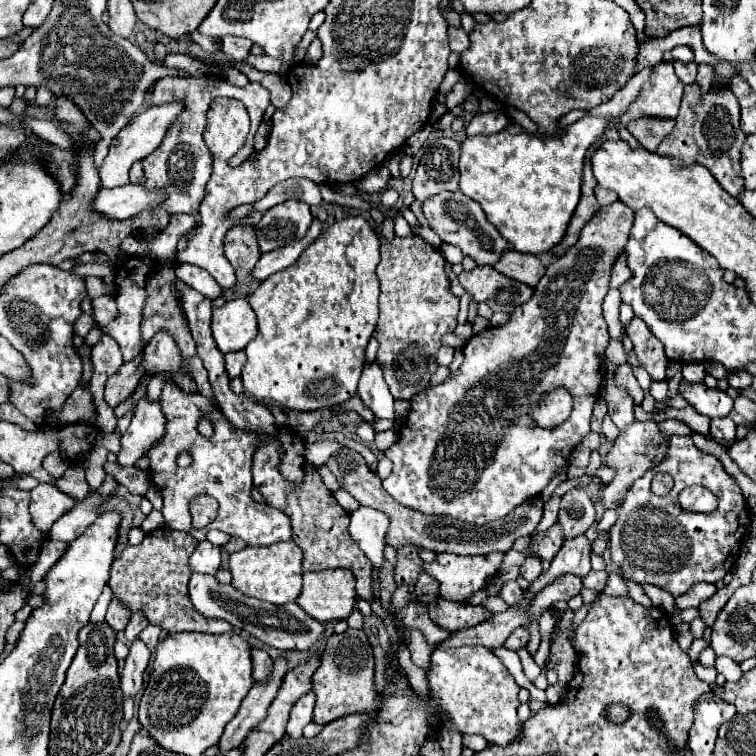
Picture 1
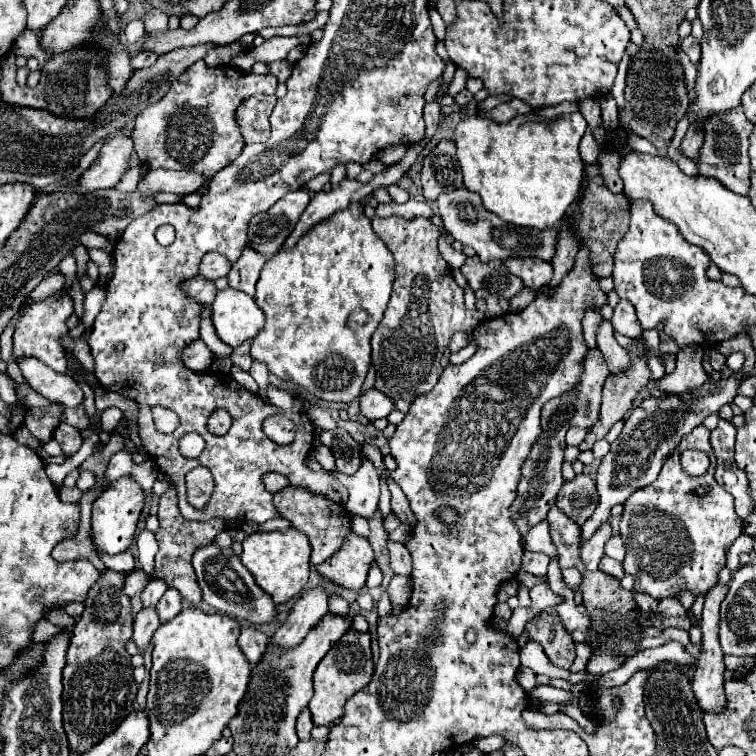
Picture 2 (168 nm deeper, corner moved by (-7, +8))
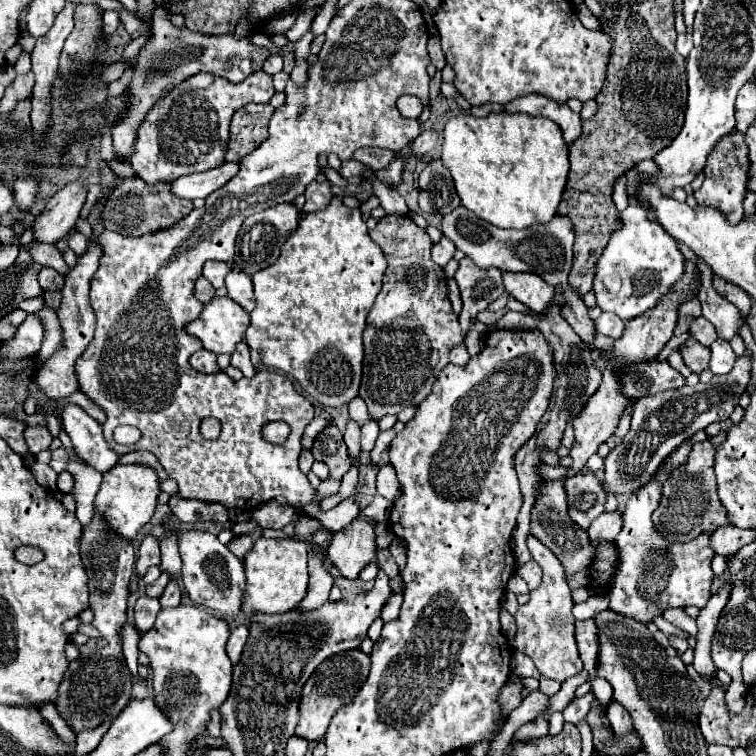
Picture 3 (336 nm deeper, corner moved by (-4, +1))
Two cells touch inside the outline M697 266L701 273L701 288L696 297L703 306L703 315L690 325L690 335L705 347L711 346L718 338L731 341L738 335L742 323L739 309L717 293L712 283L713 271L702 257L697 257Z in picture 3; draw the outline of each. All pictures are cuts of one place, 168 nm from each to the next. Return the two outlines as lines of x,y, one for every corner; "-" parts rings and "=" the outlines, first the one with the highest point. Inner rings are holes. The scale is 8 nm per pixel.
697,257
697,266
701,273
701,288
696,297
703,306
702,316
715,327
718,338
731,341
735,335
738,335
742,323
739,309
717,293
712,283
713,271
702,257
=
703,316
695,318
695,321
690,325
689,332
694,339
697,339
705,347
711,346
718,339
718,333
715,327

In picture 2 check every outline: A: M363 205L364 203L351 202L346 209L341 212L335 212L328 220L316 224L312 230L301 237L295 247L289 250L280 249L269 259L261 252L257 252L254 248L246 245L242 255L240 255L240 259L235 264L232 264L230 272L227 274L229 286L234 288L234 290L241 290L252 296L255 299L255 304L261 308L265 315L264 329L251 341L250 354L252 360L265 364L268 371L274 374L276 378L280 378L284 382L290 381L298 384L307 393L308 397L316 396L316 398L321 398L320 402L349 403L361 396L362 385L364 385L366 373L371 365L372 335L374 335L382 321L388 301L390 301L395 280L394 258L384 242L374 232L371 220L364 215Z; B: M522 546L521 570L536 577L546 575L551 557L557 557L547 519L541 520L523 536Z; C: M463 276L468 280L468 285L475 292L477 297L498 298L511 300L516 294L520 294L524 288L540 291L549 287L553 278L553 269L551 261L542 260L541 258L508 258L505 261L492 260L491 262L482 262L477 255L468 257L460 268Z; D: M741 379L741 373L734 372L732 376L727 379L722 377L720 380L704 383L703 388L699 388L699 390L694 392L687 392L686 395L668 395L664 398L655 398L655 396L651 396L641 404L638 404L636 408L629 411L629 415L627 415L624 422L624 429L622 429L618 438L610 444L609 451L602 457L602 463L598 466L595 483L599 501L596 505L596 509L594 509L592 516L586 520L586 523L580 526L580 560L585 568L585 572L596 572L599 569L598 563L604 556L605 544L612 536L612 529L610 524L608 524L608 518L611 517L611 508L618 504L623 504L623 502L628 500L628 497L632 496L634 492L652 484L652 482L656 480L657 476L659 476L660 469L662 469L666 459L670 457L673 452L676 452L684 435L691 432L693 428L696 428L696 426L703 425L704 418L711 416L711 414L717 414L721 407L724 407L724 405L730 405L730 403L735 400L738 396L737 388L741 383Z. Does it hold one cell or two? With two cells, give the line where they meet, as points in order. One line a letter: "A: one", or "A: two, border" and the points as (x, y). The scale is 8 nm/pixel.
A: two, border (268, 259), (261, 268), (255, 283), (253, 296)
B: two, border (523, 551), (539, 551), (546, 553), (550, 557)
C: two, border (503, 261), (503, 264), (525, 286)
D: two, border (607, 523), (604, 523), (588, 539), (581, 543)

